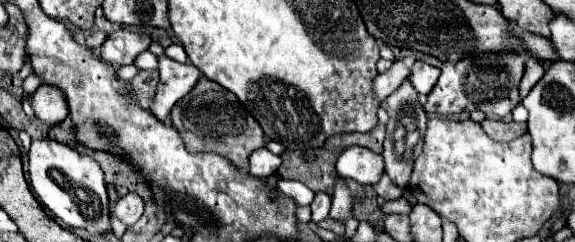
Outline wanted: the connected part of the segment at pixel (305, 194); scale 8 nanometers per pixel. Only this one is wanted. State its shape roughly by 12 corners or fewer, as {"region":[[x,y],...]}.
{"region":[[279,179],[277,189],[297,205],[311,205],[315,193],[299,181]]}

